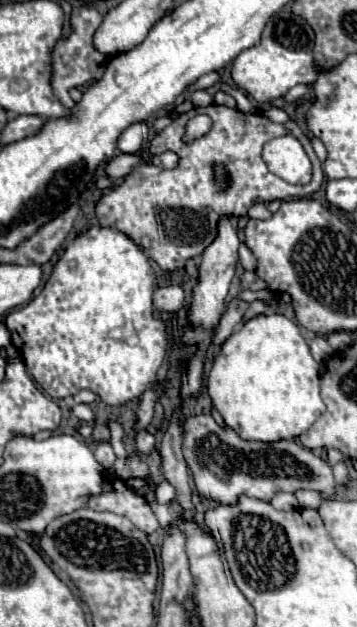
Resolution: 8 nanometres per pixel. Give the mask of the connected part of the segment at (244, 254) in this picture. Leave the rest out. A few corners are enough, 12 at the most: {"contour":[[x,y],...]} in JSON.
{"contour":[[241,243],[240,262],[245,270],[255,271],[257,260],[252,252]]}

